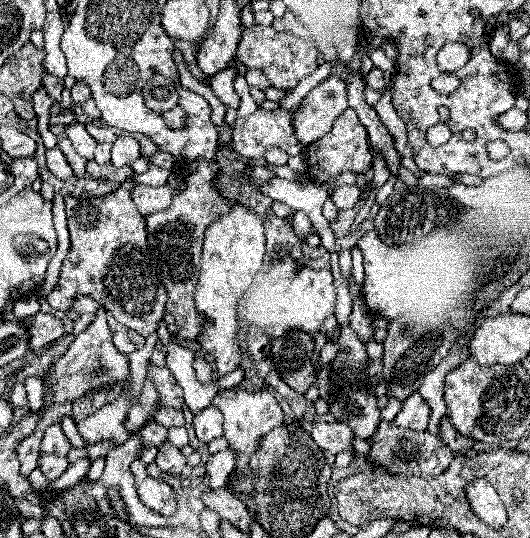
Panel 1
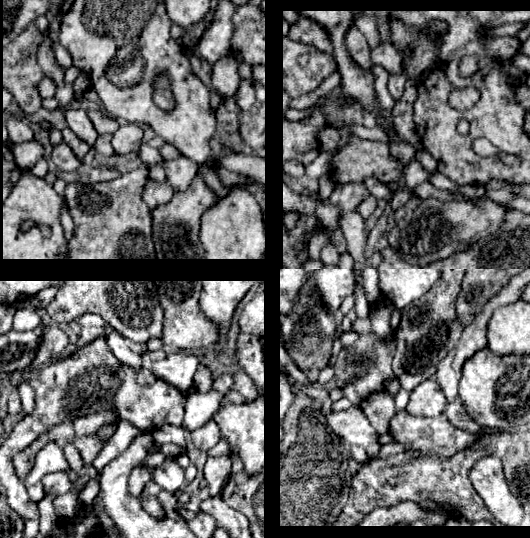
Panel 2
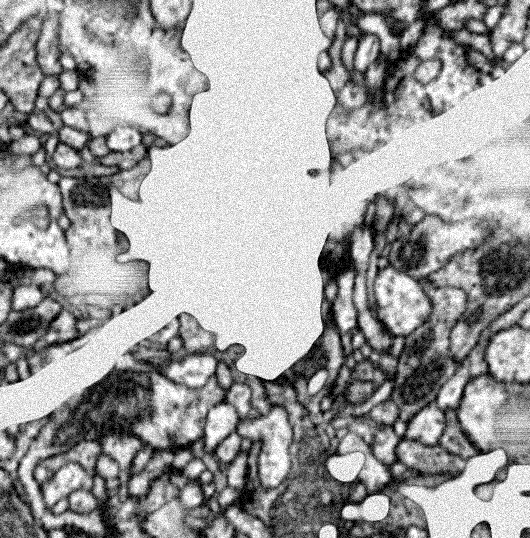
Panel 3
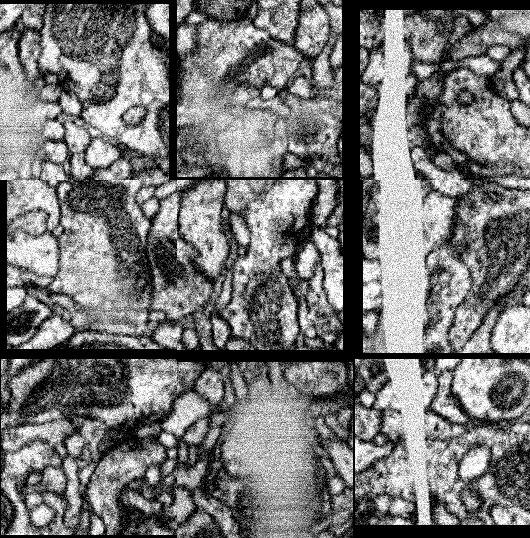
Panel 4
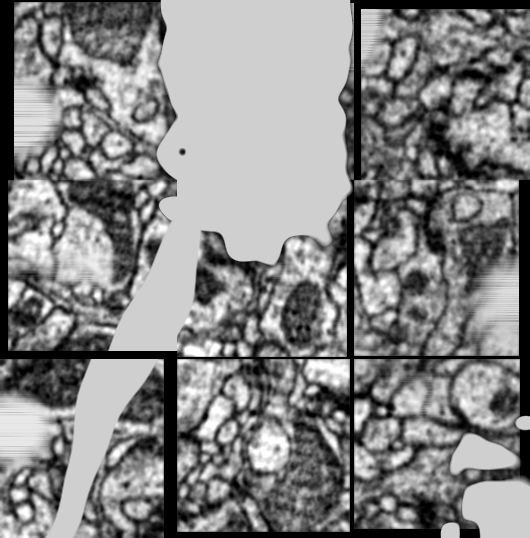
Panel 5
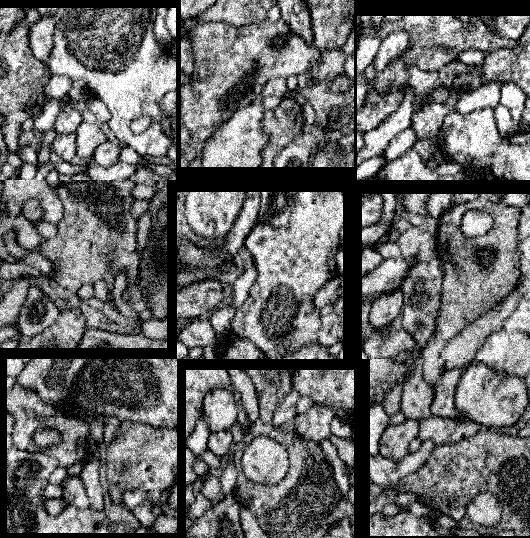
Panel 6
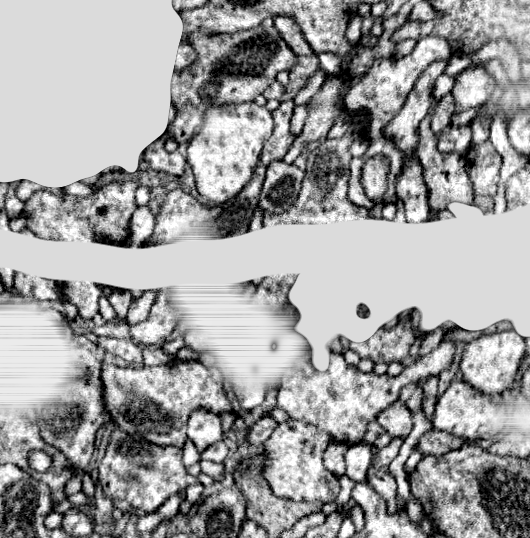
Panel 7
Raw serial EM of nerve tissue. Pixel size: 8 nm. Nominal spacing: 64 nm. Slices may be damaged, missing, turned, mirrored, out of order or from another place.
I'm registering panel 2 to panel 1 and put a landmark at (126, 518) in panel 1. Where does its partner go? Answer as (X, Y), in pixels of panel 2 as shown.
(124, 529)

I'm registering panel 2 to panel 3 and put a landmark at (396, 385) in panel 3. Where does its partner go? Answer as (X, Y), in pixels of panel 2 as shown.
(393, 357)

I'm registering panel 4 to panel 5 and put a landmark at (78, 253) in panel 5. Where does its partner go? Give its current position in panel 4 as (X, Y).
(79, 259)

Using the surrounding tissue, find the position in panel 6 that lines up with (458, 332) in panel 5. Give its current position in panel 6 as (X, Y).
(456, 343)

